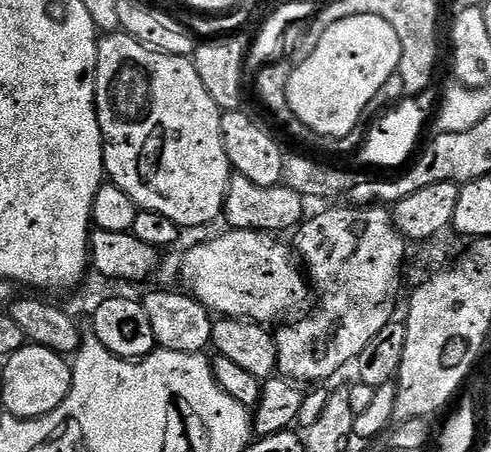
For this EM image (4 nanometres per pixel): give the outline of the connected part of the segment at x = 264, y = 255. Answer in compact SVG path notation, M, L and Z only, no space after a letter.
M229 229L229 230L226 230L226 232L227 232L227 233L226 233L226 235L221 235L221 236L219 236L219 237L218 237L218 239L209 239L209 240L207 240L207 241L206 241L206 243L201 243L201 244L199 244L199 245L198 245L198 247L193 247L193 248L191 248L191 249L190 249L190 251L189 251L189 252L187 252L187 253L186 253L186 255L185 255L185 256L183 256L183 257L182 257L182 259L181 259L181 283L182 283L182 284L181 284L181 283L180 283L180 286L181 286L181 287L182 287L182 288L184 288L184 290L185 290L185 291L186 291L186 292L188 292L188 294L190 294L190 295L192 295L192 296L193 296L193 298L195 298L195 299L198 299L198 301L200 301L200 302L201 302L201 304L202 304L202 305L204 305L204 306L205 306L205 307L207 307L207 308L209 308L209 310L210 310L210 312L213 312L213 313L216 313L216 314L217 314L217 315L218 315L218 316L221 316L221 317L224 317L224 318L226 318L226 319L247 319L247 320L250 320L250 321L252 321L252 322L254 322L254 323L260 323L260 324L262 324L262 325L273 325L273 322L275 322L275 321L276 321L276 319L281 319L281 318L282 318L282 319L281 319L281 320L284 320L284 319L285 319L285 318L286 318L286 317L289 317L289 316L285 316L285 317L284 317L284 315L289 315L289 314L291 314L291 313L292 313L292 311L297 311L297 310L299 310L299 309L300 309L300 307L301 307L301 306L303 306L303 305L304 305L304 303L305 303L305 287L306 287L306 291L307 291L307 279L306 279L306 276L305 276L305 275L304 275L304 274L303 274L303 271L302 271L302 268L301 268L301 267L300 267L300 266L299 266L299 263L298 263L298 260L297 260L297 259L296 259L296 258L295 258L295 255L294 255L294 252L293 252L293 251L292 251L292 250L290 250L290 248L289 248L289 251L290 251L290 252L289 252L289 251L288 251L288 249L287 249L287 248L285 248L285 247L284 247L284 245L283 245L283 244L281 244L281 243L280 243L280 241L279 241L279 240L277 240L277 239L280 239L280 238L278 238L278 236L277 236L277 235L276 235L276 234L273 234L273 233L266 233L266 232L263 232L263 231L235 231L235 230L232 230L232 229Z

